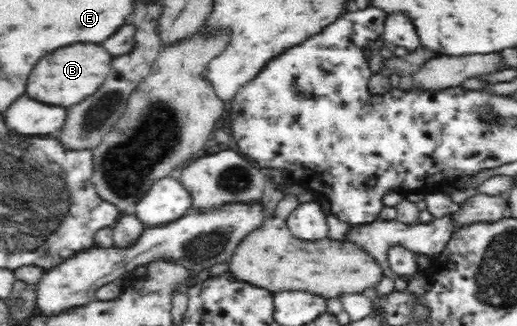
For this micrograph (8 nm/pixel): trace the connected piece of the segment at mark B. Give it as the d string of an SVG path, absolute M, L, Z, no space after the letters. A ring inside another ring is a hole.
M80 42L54 50L52 54L46 54L32 70L32 76L28 78L28 96L54 106L74 106L100 88L104 78L110 74L110 64L112 54L102 44Z

